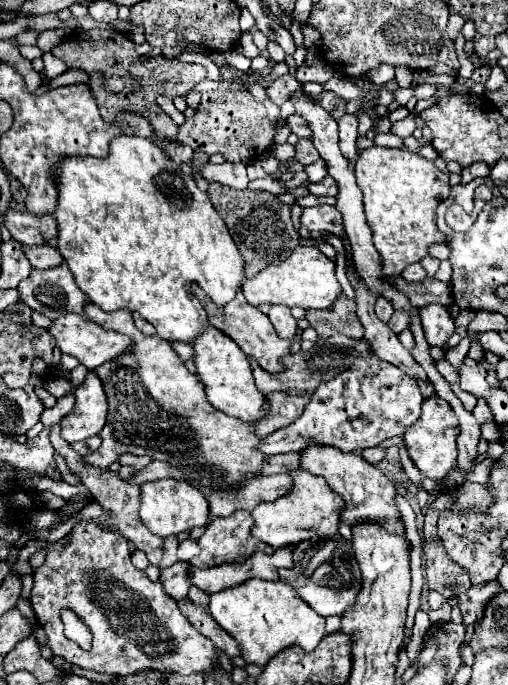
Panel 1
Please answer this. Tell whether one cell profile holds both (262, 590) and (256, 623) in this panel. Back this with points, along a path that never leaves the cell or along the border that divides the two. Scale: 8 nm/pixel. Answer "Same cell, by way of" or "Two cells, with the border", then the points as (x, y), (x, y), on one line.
Same cell, by way of (258, 614)

